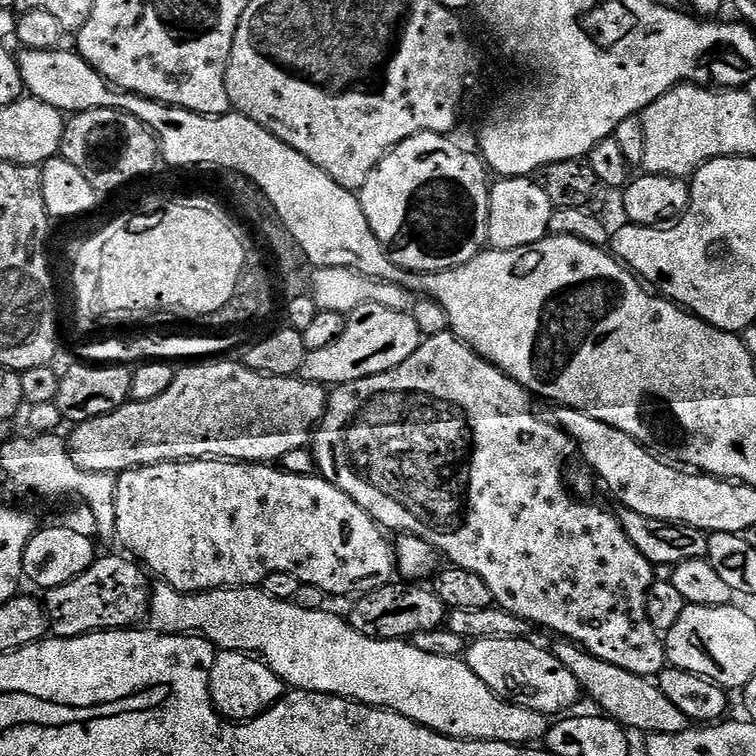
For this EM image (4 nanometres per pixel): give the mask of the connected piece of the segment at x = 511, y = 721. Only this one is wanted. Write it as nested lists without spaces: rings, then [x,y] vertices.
[[[160,582],[152,589],[146,620],[152,623],[149,624],[151,631],[162,632],[165,636],[195,634],[215,644],[217,649],[259,657],[284,680],[289,689],[347,696],[359,704],[370,704],[373,708],[386,708],[389,712],[402,714],[415,724],[456,740],[489,740],[532,746],[547,737],[549,717],[498,698],[498,694],[494,694],[494,690],[490,690],[490,686],[486,686],[486,682],[482,682],[463,659],[438,658],[438,654],[426,654],[426,650],[418,650],[408,640],[366,638],[354,630],[343,615],[335,616],[328,611],[302,610],[294,602],[270,598],[256,586],[215,588],[212,592],[189,594]]]

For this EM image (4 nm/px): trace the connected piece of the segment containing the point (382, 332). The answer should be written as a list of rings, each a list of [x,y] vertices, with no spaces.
[[[367,304],[347,313],[347,318],[346,330],[342,330],[342,338],[338,338],[338,342],[323,350],[309,352],[302,362],[299,375],[308,383],[339,386],[389,372],[414,355],[422,342],[418,322],[414,322],[411,314],[406,312]]]

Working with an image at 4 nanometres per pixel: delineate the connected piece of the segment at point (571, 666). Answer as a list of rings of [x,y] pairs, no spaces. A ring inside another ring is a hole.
[[[560,642],[554,648],[558,662],[578,678],[581,693],[597,704],[599,711],[612,720],[617,720],[625,730],[643,734],[678,734],[689,727],[689,720],[662,694],[659,683],[649,677],[630,674],[630,670],[622,670],[618,666],[610,666],[610,662],[602,662],[596,656],[591,656],[579,644]]]

